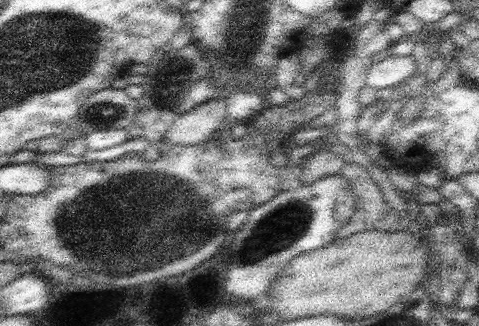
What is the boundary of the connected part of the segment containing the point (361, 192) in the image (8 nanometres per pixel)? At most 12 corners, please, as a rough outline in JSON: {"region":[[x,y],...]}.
{"region":[[351,160],[338,173],[356,207],[334,240],[366,230],[396,232],[397,212],[380,184]]}

